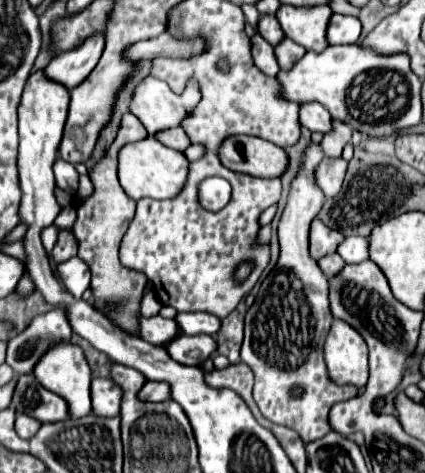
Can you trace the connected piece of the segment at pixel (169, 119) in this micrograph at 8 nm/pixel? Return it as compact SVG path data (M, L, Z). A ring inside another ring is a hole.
M147 76L133 90L129 110L153 136L159 130L179 126L179 122L193 110L200 99L199 86L194 79L188 82L181 96L177 96L165 82Z

